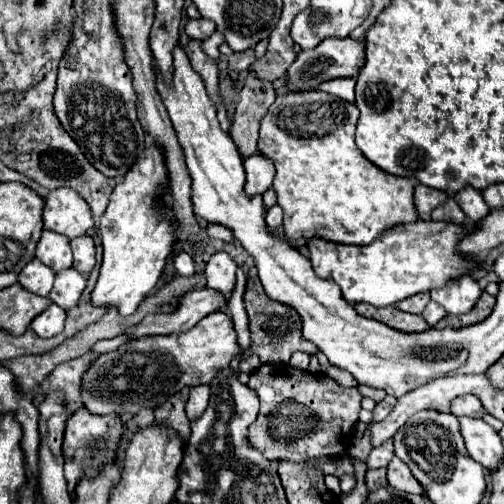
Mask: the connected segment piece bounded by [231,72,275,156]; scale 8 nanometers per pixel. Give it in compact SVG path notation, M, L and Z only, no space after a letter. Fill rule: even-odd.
M249 72L231 126L231 138L241 154L249 156L257 150L259 134L255 132L259 132L259 120L263 114L267 114L267 108L273 104L273 100L273 82L263 82L253 72Z

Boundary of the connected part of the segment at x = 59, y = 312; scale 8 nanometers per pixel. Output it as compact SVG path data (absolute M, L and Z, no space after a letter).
M51 304L45 312L41 312L33 322L31 322L31 330L41 336L41 338L51 338L59 332L63 332L65 326L65 310L59 308L57 304Z

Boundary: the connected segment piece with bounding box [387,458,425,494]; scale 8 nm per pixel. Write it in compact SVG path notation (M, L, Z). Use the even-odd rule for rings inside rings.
M393 458L389 468L387 468L387 482L391 488L399 490L399 492L407 492L407 494L425 494L423 486L413 478L411 470L399 460Z

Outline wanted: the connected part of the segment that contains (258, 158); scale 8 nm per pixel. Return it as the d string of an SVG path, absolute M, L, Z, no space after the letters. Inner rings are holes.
M253 154L245 160L245 174L247 174L247 182L245 182L245 194L247 196L259 196L265 194L265 190L271 188L273 176L275 176L275 168L271 160L263 160L261 154Z

